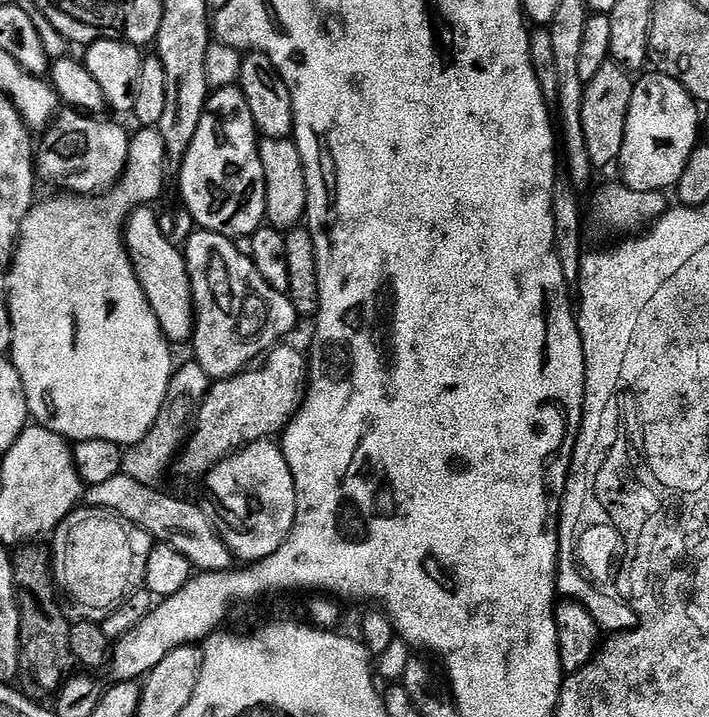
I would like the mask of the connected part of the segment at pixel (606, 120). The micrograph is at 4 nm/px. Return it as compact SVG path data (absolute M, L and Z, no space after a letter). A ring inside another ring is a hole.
M617 64L602 66L594 78L584 85L582 102L582 134L586 134L586 154L590 154L593 169L608 168L619 161L622 142L626 138L626 118L630 110L633 77Z

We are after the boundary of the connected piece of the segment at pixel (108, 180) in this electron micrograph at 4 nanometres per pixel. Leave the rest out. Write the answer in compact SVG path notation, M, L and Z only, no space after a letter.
M70 107L57 111L48 127L43 129L44 141L41 144L39 141L34 156L37 177L72 194L91 195L109 189L128 164L130 136L120 132L118 125L100 119L104 118L93 118Z

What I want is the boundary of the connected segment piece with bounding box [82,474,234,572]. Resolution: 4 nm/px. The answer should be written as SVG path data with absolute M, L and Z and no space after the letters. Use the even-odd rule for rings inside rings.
M118 475L114 478L110 478L110 482L98 482L97 484L91 485L85 491L82 500L86 505L89 504L89 509L92 510L103 510L108 514L115 514L126 518L130 522L134 522L142 530L146 530L152 535L153 541L161 544L168 544L174 550L183 552L184 557L192 563L193 569L199 570L200 572L227 572L233 567L234 557L232 551L225 546L223 542L217 543L217 548L208 548L212 544L212 540L217 539L216 527L212 525L212 520L208 517L207 511L203 507L200 508L196 504L191 504L188 500L179 500L176 496L171 496L170 493L159 492L160 488L151 484L143 484L142 482L135 481L131 476ZM200 540L200 544L204 548L187 548L187 544L196 544Z

